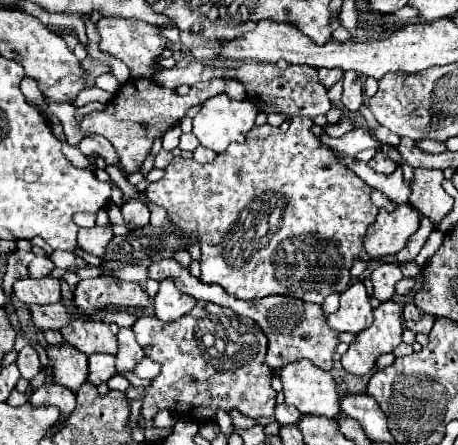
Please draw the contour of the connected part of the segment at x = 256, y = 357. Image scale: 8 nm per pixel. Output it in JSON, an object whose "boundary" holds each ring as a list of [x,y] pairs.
{"boundary":[[[201,302],[187,314],[181,316],[175,322],[161,322],[155,316],[141,316],[133,324],[133,332],[137,336],[137,342],[143,346],[145,354],[149,358],[155,358],[161,362],[161,374],[153,380],[151,386],[147,388],[129,388],[127,398],[137,398],[139,394],[145,394],[141,414],[149,420],[153,418],[159,410],[167,408],[175,412],[177,416],[185,416],[195,422],[213,422],[215,420],[215,410],[231,410],[237,408],[245,416],[259,418],[259,416],[273,416],[276,405],[276,391],[272,388],[271,378],[275,370],[271,370],[265,364],[265,352],[267,352],[267,336],[263,330],[251,320],[251,318],[241,318],[231,312],[229,308],[211,304],[211,312],[205,312]]]}

